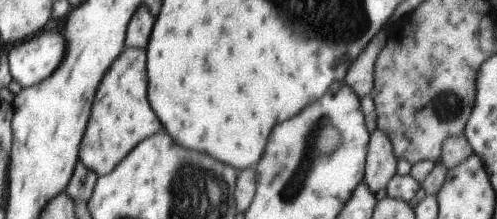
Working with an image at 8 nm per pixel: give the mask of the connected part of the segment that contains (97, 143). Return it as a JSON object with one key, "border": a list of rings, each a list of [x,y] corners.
{"border":[[[126,47],[125,51],[121,52],[120,58],[106,71],[105,78],[101,80],[98,100],[94,100],[94,106],[92,106],[94,116],[90,118],[90,132],[85,132],[86,140],[81,140],[80,160],[86,168],[97,172],[98,176],[109,175],[139,142],[162,130],[162,124],[150,106],[149,86],[146,84],[148,84],[146,82],[146,52]]]}

